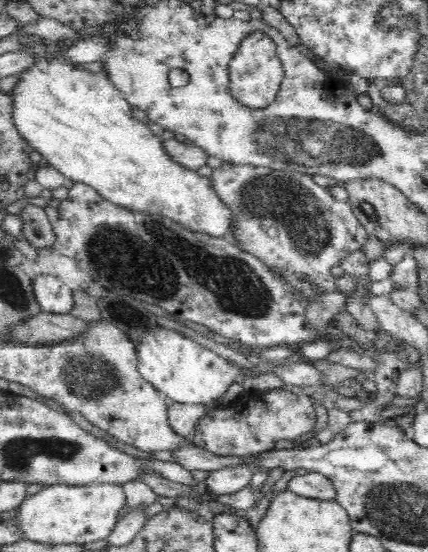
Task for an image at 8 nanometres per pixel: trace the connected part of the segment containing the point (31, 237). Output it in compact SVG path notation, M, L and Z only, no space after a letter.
M28 203L20 216L23 220L22 235L33 247L53 247L56 238L54 227L42 207Z

